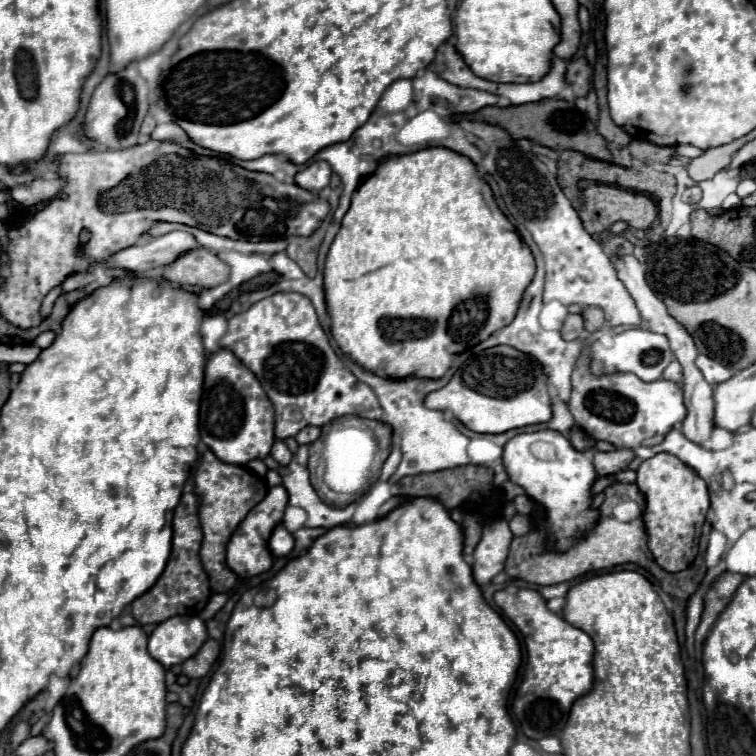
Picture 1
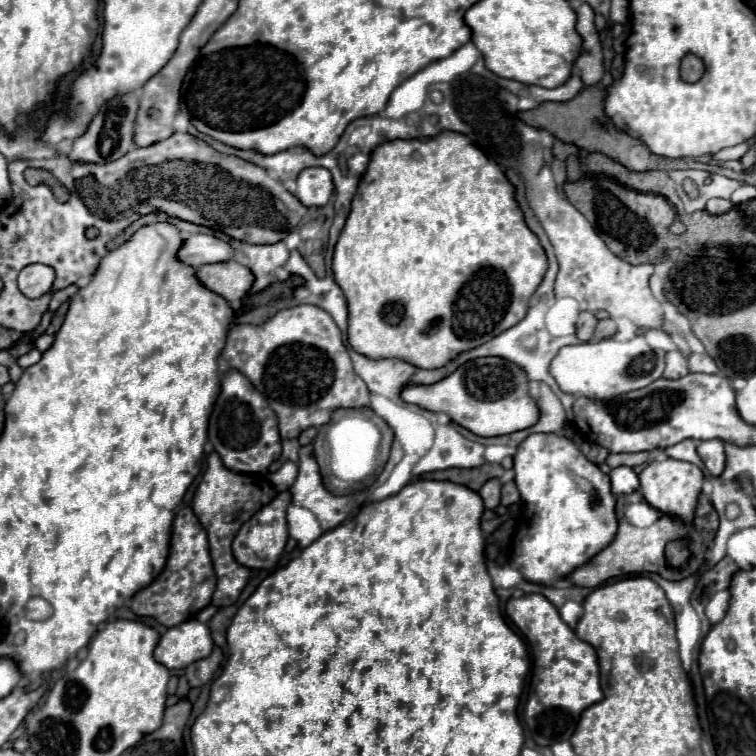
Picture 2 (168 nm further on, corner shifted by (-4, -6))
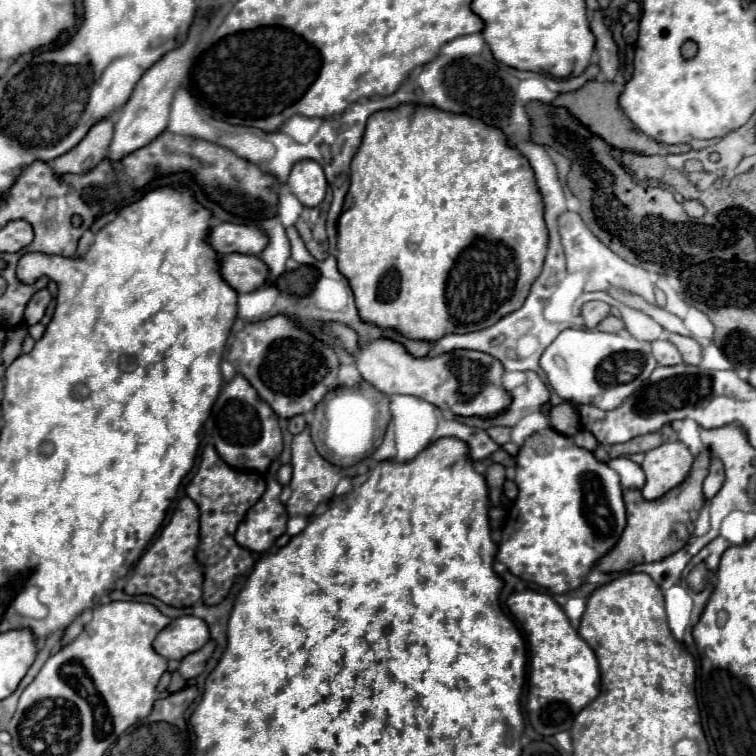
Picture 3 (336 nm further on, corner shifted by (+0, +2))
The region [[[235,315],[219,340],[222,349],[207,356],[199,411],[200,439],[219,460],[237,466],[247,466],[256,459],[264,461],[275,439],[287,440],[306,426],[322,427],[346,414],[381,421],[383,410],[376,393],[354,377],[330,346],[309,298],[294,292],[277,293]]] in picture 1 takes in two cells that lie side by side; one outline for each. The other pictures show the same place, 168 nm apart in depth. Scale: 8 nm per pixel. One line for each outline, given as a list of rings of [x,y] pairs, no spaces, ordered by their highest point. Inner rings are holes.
[[[294,292],[277,293],[235,315],[228,320],[228,332],[220,338],[219,346],[233,352],[261,382],[274,407],[275,439],[287,440],[298,435],[306,426],[322,427],[346,414],[381,421],[383,410],[376,393],[354,377],[354,373],[330,346],[329,337],[318,322],[316,309],[309,298]]]
[[[225,348],[207,356],[199,411],[199,434],[201,441],[219,460],[237,466],[247,466],[251,460],[256,459],[264,461],[264,458],[271,454],[275,442],[275,415],[272,402],[254,373],[246,368],[233,352]]]

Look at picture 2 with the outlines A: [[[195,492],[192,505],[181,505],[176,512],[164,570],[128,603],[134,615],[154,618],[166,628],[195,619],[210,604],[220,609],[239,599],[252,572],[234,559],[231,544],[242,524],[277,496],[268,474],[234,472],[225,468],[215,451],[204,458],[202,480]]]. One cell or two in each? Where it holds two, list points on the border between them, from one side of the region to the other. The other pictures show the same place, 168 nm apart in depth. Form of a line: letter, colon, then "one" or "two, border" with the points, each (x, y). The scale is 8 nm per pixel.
A: two, border (191, 506), (206, 533), (209, 557), (216, 577), (211, 603)

